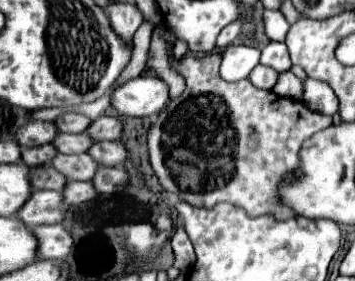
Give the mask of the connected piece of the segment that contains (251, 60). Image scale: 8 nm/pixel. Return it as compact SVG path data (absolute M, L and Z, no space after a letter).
M229 45L221 53L221 69L219 75L225 81L245 79L251 69L259 63L259 49L249 45Z

